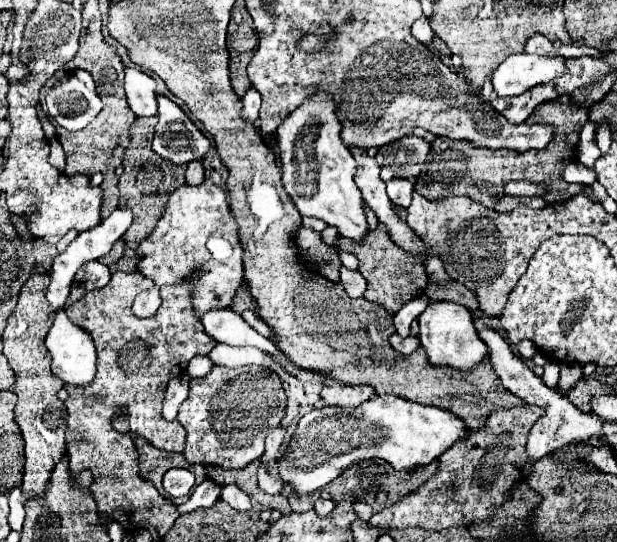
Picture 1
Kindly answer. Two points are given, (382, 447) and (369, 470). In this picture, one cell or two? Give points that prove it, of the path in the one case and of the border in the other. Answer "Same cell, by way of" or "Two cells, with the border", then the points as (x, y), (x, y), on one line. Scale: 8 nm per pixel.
Two cells, with the border (335, 480), (347, 468), (370, 459), (384, 460), (398, 471), (428, 466), (431, 462), (438, 460)

